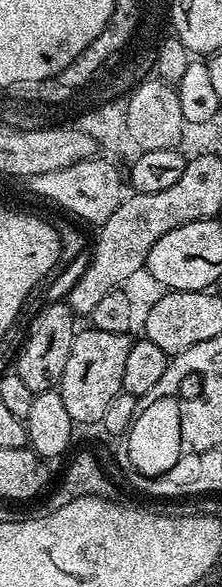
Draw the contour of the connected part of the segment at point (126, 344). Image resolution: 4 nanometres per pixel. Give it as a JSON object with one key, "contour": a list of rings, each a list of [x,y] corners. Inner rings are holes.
{"contour":[[[80,329],[75,335],[73,348],[69,348],[69,361],[65,364],[65,372],[61,372],[57,389],[72,423],[91,426],[94,422],[95,425],[102,423],[105,412],[109,412],[109,404],[123,393],[125,360],[129,357],[133,338],[130,333],[86,329]]]}

